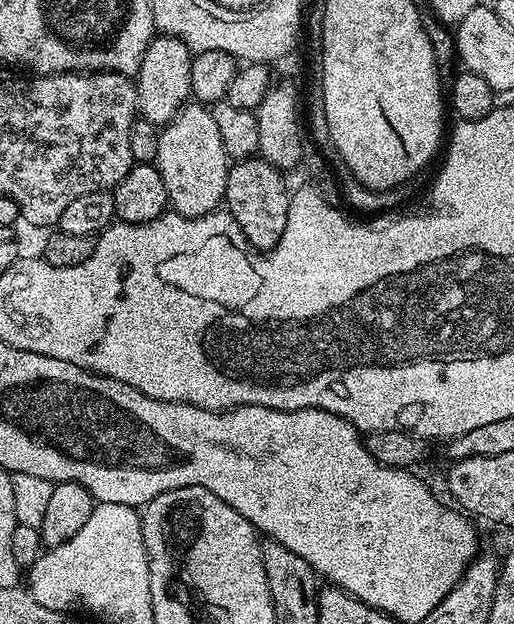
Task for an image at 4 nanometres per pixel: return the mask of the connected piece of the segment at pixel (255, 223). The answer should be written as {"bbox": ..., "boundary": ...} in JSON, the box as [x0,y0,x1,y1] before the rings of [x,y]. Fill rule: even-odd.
{"bbox":[224,157,291,249],"boundary":[[[250,157],[238,159],[229,168],[225,186],[224,206],[245,234],[245,242],[253,249],[272,249],[287,229],[287,213],[291,198],[290,188],[285,188],[286,176],[266,159]]]}

